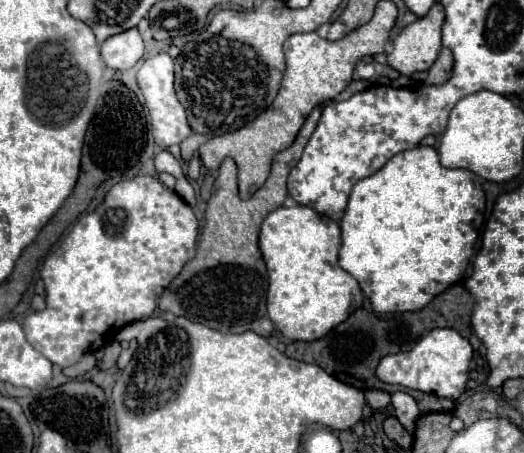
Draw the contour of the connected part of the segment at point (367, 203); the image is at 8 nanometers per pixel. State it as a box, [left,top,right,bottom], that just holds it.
[340,146,484,313]

